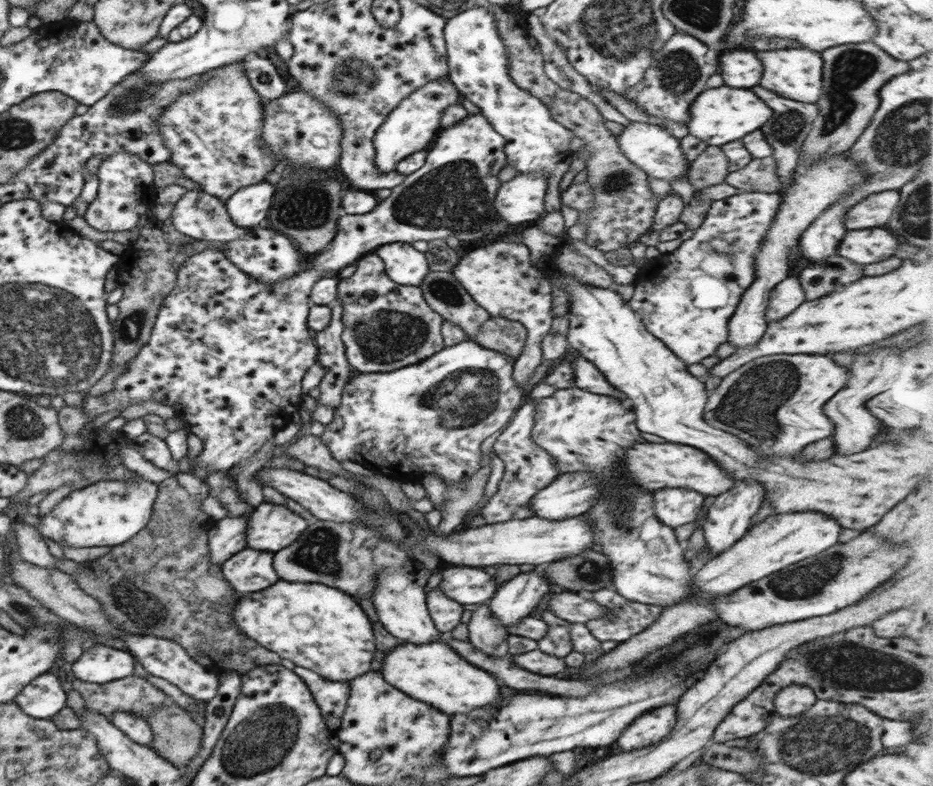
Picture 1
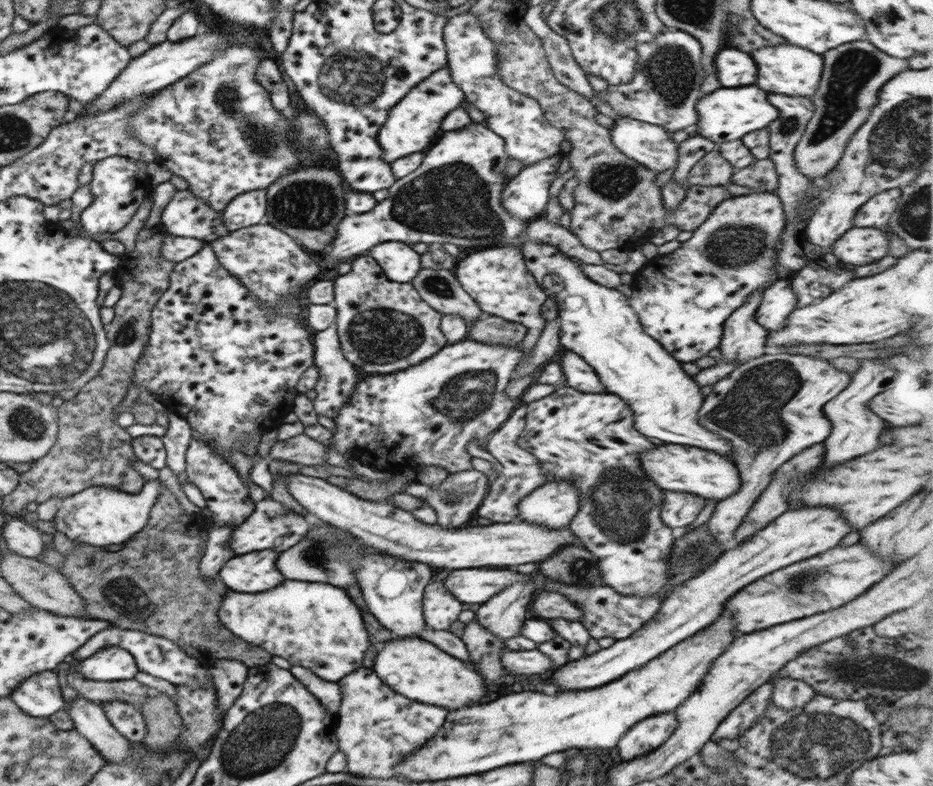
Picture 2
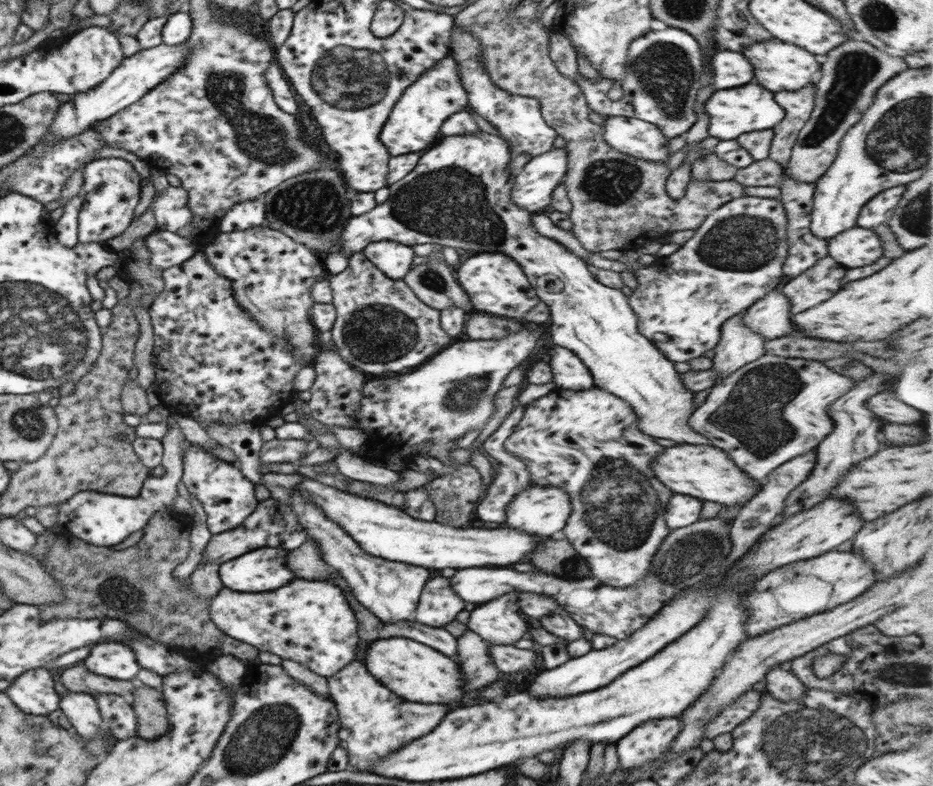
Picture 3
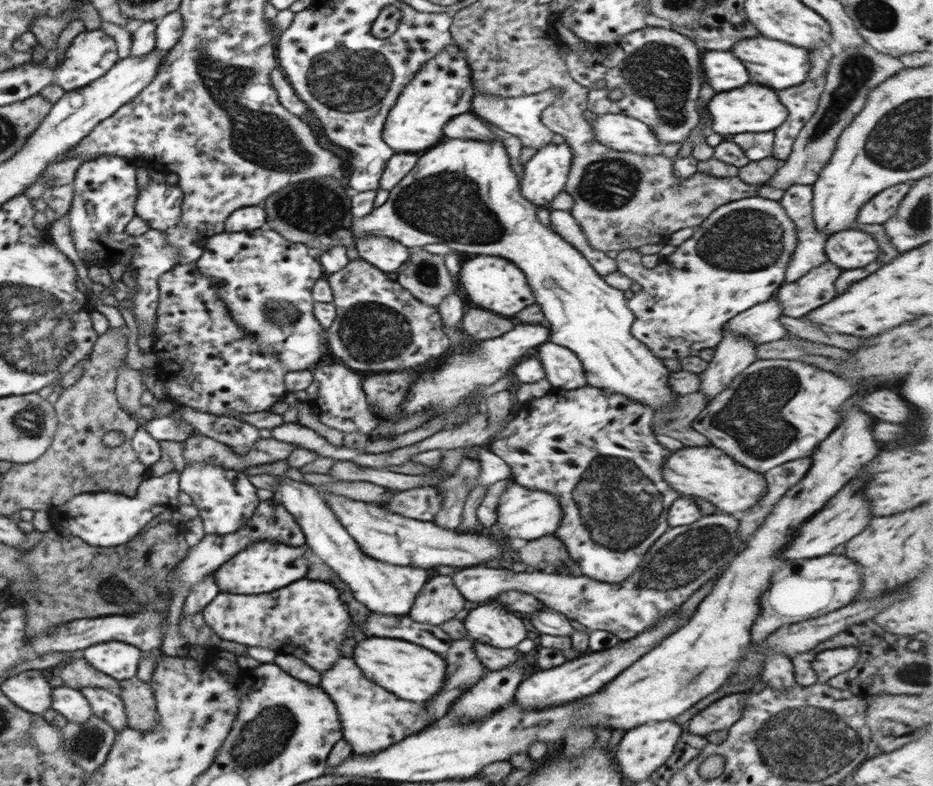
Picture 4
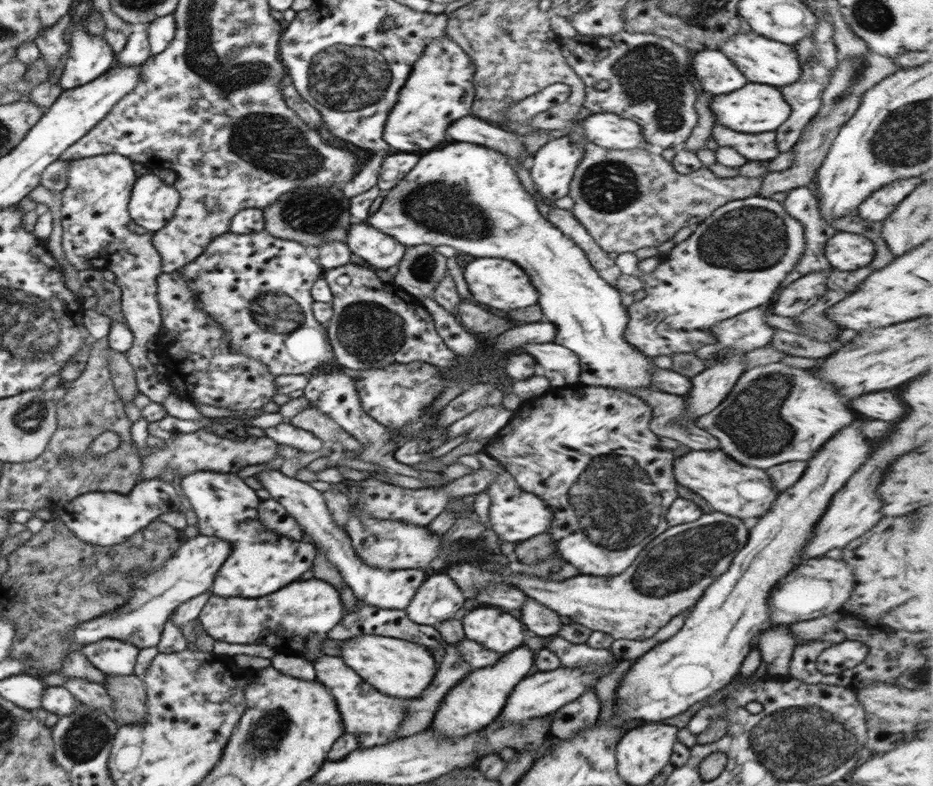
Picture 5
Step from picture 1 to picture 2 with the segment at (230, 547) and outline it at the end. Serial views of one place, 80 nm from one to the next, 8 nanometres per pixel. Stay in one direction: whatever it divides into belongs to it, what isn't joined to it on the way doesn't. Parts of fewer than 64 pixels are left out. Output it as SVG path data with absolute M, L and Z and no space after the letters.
M211 525L209 529L209 539L206 549L199 562L200 575L202 579L210 581L219 577L219 570L234 555L229 548L229 538L236 526L216 526Z

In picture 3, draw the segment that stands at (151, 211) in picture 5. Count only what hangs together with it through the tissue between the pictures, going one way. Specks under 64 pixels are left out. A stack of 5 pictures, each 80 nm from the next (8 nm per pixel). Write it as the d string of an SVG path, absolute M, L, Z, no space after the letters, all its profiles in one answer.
M170 185L163 191L156 191L149 205L153 212L157 229L177 232L184 227L197 229L193 224L193 214L188 204L188 193L181 186Z

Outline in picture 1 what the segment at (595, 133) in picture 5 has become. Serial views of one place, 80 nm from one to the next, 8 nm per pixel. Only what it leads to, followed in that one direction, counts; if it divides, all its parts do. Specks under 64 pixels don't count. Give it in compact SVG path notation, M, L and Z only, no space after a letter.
M630 121L617 138L621 151L647 176L667 180L686 179L689 173L688 158L682 152L680 140L676 139L665 127L656 124Z

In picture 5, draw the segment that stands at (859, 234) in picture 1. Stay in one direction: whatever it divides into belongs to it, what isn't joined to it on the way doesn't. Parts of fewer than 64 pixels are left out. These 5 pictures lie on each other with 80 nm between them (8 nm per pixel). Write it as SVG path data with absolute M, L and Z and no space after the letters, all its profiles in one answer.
M839 231L827 240L825 246L828 262L838 270L858 270L872 262L874 244L865 236Z

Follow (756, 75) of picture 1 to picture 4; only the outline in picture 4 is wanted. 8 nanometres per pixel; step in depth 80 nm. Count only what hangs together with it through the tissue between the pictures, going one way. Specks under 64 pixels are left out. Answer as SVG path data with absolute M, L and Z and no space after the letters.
M703 51L702 70L708 84L716 92L734 90L748 82L748 72L744 64L730 52Z

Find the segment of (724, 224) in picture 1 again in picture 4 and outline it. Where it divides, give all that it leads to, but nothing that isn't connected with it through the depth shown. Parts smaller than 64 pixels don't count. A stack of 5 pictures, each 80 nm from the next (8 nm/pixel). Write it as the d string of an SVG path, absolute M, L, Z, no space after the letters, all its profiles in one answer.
M751 195L750 198L727 202L725 205L719 206L716 210L712 210L708 218L705 218L704 222L698 226L695 234L677 246L676 250L670 255L660 259L654 268L645 268L645 266L642 266L642 256L638 254L637 249L619 251L619 254L615 258L617 260L617 270L629 276L633 281L638 282L638 284L642 286L639 294L634 294L632 299L627 300L628 309L635 315L635 322L632 324L632 335L634 335L638 341L643 342L660 359L680 360L680 358L686 358L686 356L697 356L699 352L705 348L715 348L715 346L722 341L724 326L732 320L734 316L749 310L759 303L764 303L766 300L774 298L777 290L785 282L786 267L793 257L793 252L797 249L798 233L796 227L792 219L786 214L784 207L778 201L766 199L759 195Z

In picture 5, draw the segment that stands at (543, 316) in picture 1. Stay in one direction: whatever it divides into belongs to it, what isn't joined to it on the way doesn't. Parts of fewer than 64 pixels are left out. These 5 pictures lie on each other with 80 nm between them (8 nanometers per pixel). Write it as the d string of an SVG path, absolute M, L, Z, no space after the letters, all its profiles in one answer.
M475 258L467 266L462 267L463 276L476 302L481 306L503 315L510 310L526 308L538 303L538 289L530 282L530 277L516 266L515 262L508 262L505 258Z

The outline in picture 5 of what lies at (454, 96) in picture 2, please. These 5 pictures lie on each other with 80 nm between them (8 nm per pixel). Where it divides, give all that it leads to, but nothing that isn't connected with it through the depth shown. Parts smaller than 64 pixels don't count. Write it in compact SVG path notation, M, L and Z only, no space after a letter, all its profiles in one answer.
M447 34L442 35L437 41L430 42L413 64L412 72L409 72L406 84L400 89L394 108L388 113L383 139L399 153L432 150L438 144L446 142L444 136L448 127L459 118L472 114L471 108L475 98L474 73L475 64L468 53L465 53Z

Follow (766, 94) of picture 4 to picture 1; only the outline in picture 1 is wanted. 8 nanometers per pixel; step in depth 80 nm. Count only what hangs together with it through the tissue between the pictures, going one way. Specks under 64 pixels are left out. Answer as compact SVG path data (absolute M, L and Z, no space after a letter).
M728 86L702 92L692 104L690 112L692 120L688 122L689 134L703 140L707 145L720 147L726 142L740 141L746 134L758 130L773 114L773 110L768 110L768 106L752 90L728 88Z

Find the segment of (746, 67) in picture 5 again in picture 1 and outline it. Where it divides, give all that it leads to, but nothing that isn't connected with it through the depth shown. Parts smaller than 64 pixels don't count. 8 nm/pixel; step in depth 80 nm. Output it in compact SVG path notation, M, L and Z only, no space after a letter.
M798 47L758 52L758 58L762 58L762 64L764 64L760 86L776 92L778 96L796 102L817 104L820 100L823 85L823 58L820 53Z

